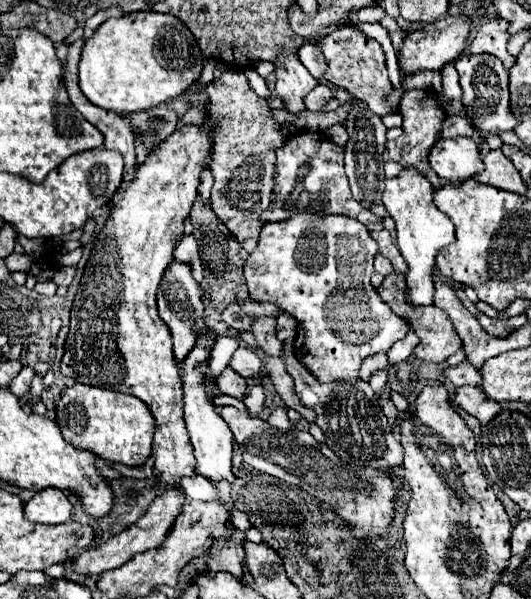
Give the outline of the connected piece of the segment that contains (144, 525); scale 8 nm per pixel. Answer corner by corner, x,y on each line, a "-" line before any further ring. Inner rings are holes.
177,488
165,490
163,494
159,494
159,496
151,502
151,506
147,508
147,512
145,512
135,524
131,524
131,526
125,528
123,532
111,536
105,544
81,552
81,554
75,558
75,564
73,564
75,572
87,574
87,576
89,576
89,574
91,574
91,576
97,576
97,574
101,574
101,572
119,568
121,564
125,564
127,560
131,560
131,558
133,558
135,554
139,554
139,552
145,552
145,550
149,550
149,548
157,548
157,546
163,542
165,534
169,532
171,524
175,522
175,516
181,514
183,502
185,502
185,494
183,494
181,490
177,490

